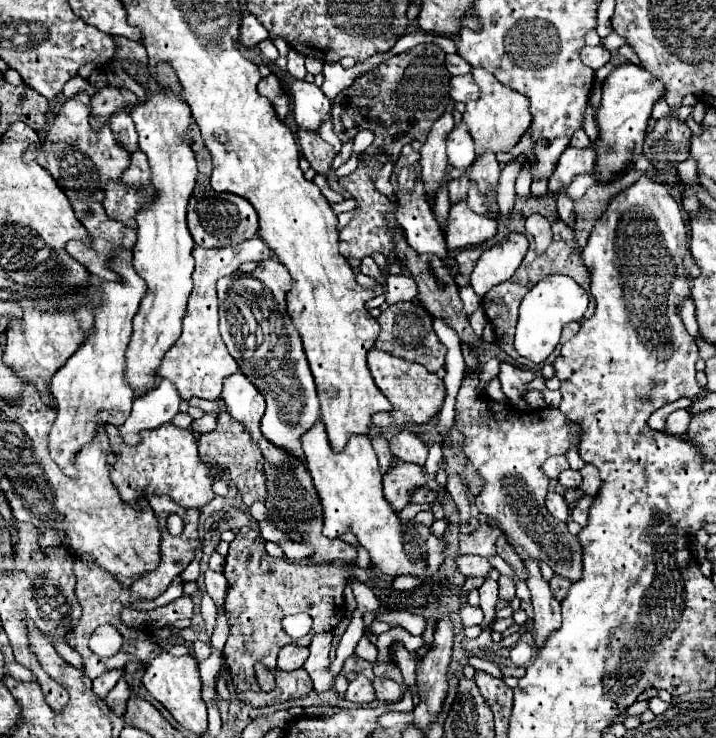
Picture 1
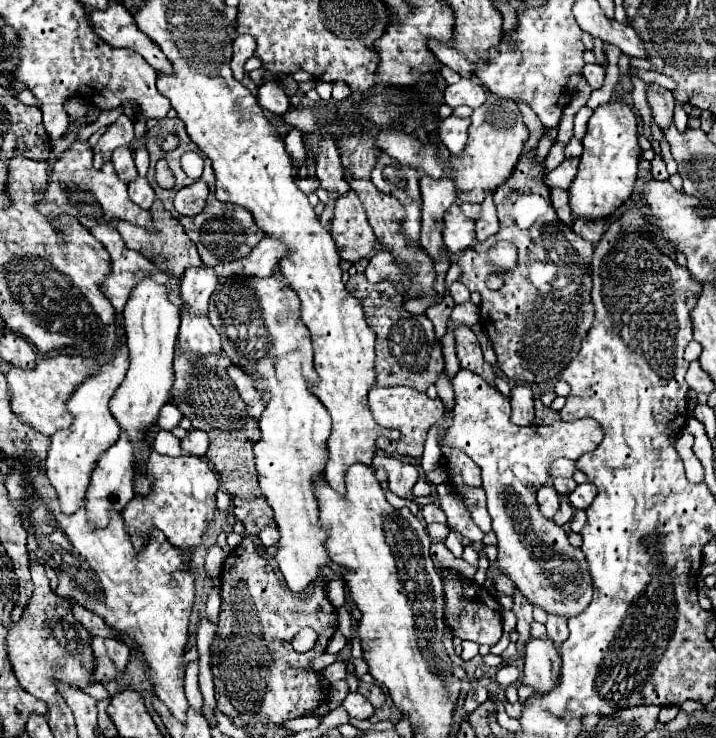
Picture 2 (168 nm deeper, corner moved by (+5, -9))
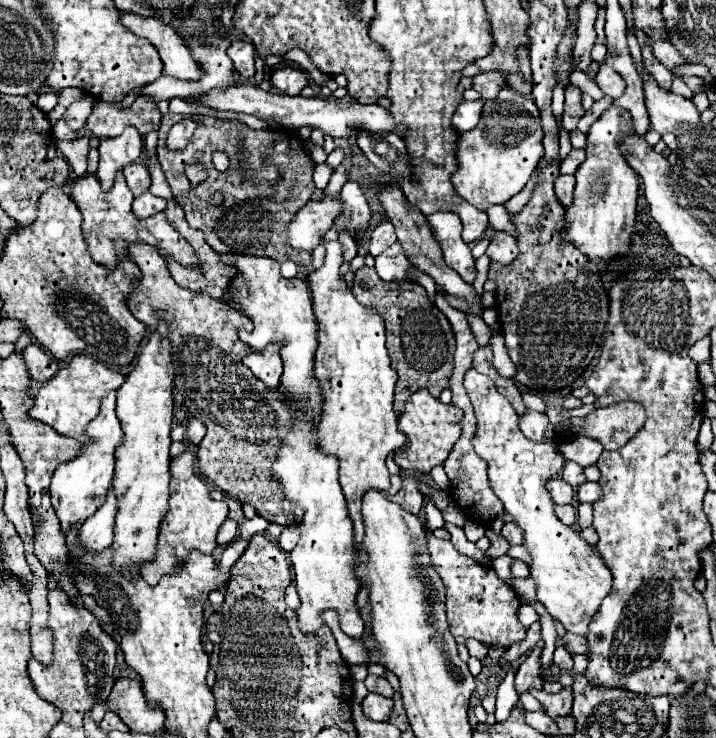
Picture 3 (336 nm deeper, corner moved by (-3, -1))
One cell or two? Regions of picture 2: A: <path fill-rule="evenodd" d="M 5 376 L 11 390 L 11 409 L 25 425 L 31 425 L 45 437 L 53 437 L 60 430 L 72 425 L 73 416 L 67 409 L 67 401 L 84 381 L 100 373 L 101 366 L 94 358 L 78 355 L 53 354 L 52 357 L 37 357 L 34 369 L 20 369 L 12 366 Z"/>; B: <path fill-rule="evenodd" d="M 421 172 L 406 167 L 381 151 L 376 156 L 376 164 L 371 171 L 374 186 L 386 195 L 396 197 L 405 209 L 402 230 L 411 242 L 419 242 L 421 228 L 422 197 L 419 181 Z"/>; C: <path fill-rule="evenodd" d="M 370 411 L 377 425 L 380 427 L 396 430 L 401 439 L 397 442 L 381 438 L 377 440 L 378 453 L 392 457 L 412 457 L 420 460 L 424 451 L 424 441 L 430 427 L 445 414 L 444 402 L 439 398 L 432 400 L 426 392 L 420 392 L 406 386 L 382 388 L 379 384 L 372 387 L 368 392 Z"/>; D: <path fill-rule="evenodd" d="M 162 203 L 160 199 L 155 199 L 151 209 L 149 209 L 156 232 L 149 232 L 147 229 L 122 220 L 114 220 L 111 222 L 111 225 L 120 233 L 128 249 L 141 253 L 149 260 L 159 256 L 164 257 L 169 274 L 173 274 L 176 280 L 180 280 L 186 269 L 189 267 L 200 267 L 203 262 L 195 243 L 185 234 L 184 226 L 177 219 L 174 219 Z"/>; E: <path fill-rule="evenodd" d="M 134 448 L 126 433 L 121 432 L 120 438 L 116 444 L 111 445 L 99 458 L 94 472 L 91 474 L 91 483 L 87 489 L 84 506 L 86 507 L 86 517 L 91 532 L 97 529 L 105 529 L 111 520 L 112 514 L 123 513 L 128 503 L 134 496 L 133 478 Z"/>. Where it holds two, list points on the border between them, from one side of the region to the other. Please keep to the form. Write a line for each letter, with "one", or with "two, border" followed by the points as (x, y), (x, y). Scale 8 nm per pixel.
A: one
B: one
C: one
D: one
E: one

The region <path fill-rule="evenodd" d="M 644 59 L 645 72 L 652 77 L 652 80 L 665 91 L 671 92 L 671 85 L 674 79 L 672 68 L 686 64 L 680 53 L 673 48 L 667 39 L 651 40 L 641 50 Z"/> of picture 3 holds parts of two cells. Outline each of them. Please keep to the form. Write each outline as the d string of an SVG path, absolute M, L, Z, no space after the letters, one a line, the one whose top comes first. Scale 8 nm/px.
M656 39L650 42L654 57L656 57L657 61L660 61L661 65L667 67L668 70L672 70L674 66L687 63L667 39Z
M648 41L641 50L642 57L644 59L643 64L645 72L652 77L652 80L665 91L671 92L671 85L674 79L672 70L668 70L667 67L660 64L656 57L652 53L651 42Z

